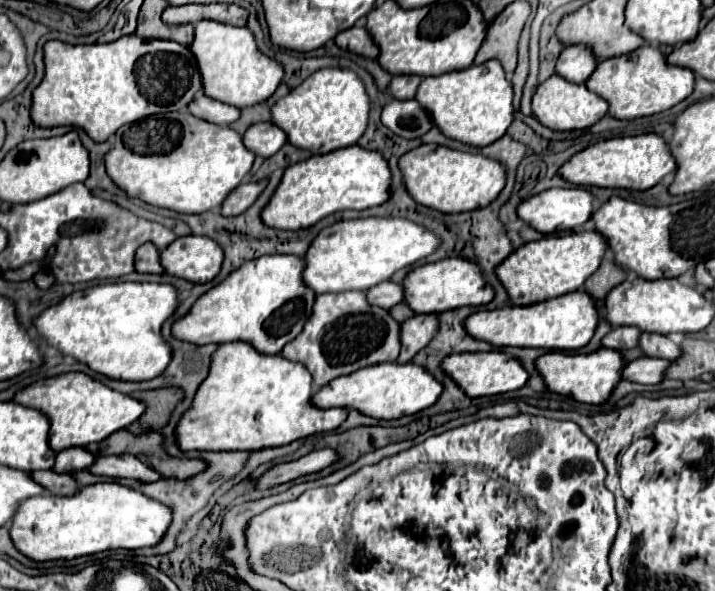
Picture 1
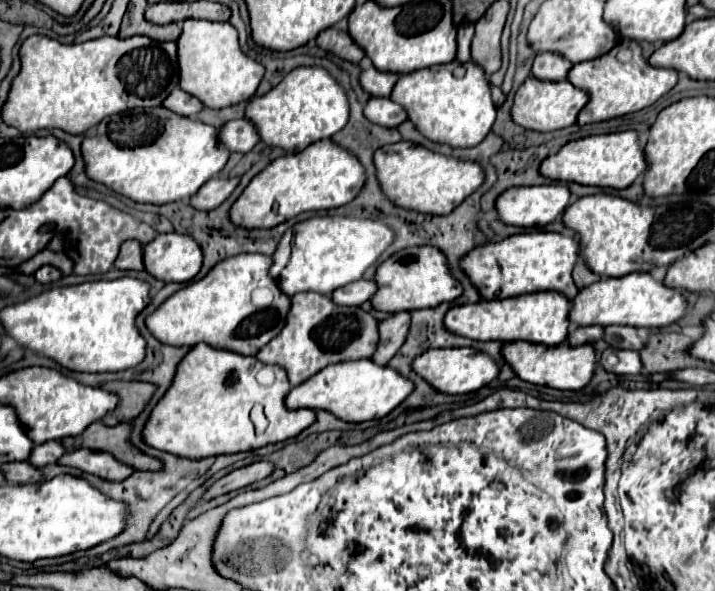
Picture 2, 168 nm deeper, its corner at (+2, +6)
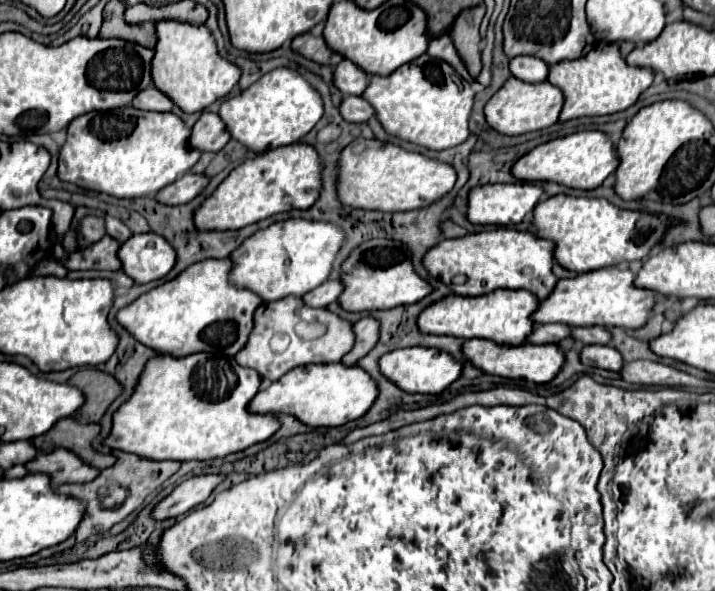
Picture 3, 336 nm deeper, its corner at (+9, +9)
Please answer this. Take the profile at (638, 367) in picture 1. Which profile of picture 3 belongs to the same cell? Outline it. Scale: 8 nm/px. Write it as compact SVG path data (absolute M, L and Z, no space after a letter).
M592 344L592 346L584 346L580 350L580 362L590 362L596 368L604 368L604 370L620 370L622 368L622 356L618 354L618 350L614 350L612 346L604 346L604 344Z

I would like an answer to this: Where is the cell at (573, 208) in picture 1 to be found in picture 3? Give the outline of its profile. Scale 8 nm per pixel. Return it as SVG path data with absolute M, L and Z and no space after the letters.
M514 182L514 184L484 184L478 188L472 188L468 192L468 210L466 218L472 224L498 224L498 226L510 226L518 224L526 214L534 210L538 200L542 198L542 188L530 182Z

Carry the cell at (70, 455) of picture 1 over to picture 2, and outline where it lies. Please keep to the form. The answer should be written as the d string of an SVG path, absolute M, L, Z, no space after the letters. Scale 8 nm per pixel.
M47 441L43 445L33 447L29 463L35 467L45 467L45 465L57 463L59 457L63 457L63 455L65 455L65 447L61 441Z

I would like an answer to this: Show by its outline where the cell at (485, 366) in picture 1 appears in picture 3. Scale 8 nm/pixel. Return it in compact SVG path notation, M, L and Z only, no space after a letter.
M400 348L384 354L380 358L380 372L396 384L400 390L410 394L440 394L446 386L450 386L462 374L462 366L446 352L436 348Z

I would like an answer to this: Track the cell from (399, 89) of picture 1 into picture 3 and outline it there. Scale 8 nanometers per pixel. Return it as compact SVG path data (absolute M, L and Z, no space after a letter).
M342 60L334 68L334 86L340 88L342 94L360 96L364 92L364 88L368 86L368 76L350 60Z

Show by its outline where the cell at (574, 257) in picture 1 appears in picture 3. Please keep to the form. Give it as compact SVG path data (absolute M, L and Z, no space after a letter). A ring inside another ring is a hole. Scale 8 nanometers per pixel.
M498 228L466 234L462 238L440 240L434 250L424 254L422 264L430 276L440 278L454 294L460 296L482 296L498 288L512 288L528 290L538 300L544 300L558 282L558 278L552 274L552 242L536 238L530 232L518 232L514 228ZM458 274L466 276L462 286L452 284L452 278Z

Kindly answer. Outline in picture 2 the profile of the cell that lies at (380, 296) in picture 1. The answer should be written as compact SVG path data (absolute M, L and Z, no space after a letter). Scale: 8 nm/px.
M359 279L359 281L353 281L337 291L331 293L333 301L335 303L343 303L343 305L363 305L365 301L369 301L377 291L377 285L375 281L367 281L367 279Z

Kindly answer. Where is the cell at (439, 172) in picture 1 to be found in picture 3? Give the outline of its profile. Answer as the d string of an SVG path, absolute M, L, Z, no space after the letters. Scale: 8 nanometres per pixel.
M356 138L356 142L350 142L340 152L336 170L336 192L340 202L352 208L380 212L406 212L428 206L448 194L456 182L454 168L444 162L366 138Z

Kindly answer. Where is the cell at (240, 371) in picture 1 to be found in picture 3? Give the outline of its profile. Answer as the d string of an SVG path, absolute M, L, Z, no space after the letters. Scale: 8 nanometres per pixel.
M200 352L184 358L150 358L132 396L112 414L112 432L102 444L156 460L224 458L268 440L280 426L274 416L248 412L248 402L258 388L260 374L252 368L242 368L224 354Z

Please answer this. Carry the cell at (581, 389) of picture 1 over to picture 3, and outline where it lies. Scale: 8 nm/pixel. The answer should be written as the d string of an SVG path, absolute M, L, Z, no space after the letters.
M472 338L462 344L462 354L466 360L470 360L476 368L480 368L486 374L494 374L502 378L524 378L524 380L538 382L538 384L550 382L558 374L558 370L564 366L564 352L556 344L506 346L506 344L488 342L482 338Z

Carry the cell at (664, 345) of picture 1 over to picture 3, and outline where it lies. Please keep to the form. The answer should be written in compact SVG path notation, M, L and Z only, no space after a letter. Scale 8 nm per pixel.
M578 326L578 328L572 328L570 336L582 344L608 344L610 342L610 334L602 326Z

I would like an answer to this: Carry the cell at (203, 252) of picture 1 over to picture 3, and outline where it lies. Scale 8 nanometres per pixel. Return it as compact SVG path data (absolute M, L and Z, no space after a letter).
M148 232L132 234L132 238L120 246L118 258L126 276L136 284L146 284L164 278L172 270L176 252L162 236Z

